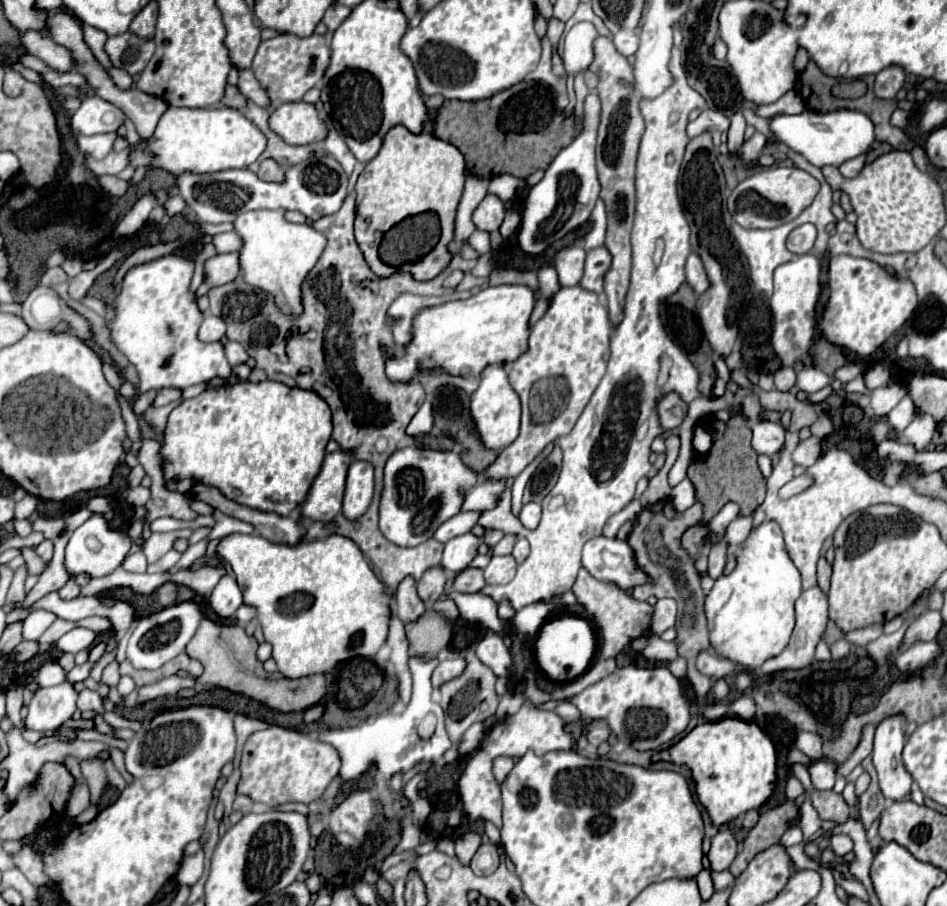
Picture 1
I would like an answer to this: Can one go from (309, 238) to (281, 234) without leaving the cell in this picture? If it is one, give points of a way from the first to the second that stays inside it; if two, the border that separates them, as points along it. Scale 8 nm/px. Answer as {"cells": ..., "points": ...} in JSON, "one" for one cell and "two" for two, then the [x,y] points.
{"cells":"one","points":[[295,236]]}

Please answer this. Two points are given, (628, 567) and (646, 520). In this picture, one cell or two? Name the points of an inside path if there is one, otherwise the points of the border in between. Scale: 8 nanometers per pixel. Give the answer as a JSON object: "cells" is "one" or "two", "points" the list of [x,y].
{"cells":"two","points":[[627,540],[632,550],[635,551],[637,563],[653,578],[653,583],[630,590]]}

